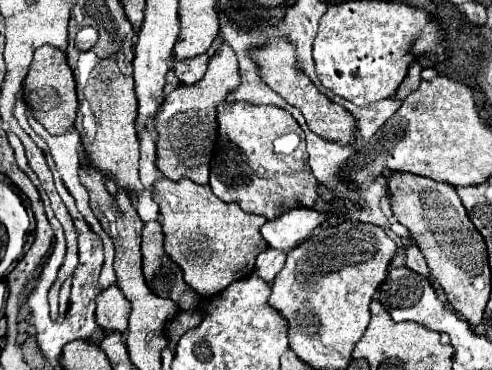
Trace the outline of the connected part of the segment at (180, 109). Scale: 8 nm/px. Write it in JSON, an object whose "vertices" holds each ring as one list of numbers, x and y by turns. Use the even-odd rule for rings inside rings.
{"vertices":[[219,44,217,52,209,60,209,68,205,76,191,86,181,84,175,88,169,96,165,96,165,102,159,106,155,114,155,130,157,130,157,158,155,164,167,176,169,180,181,180,189,178,195,184,207,184,209,182,209,160,211,152,217,140,217,120,215,120,215,108,217,104,225,102,229,90,239,86,239,74,237,74,237,58,231,46]]}

